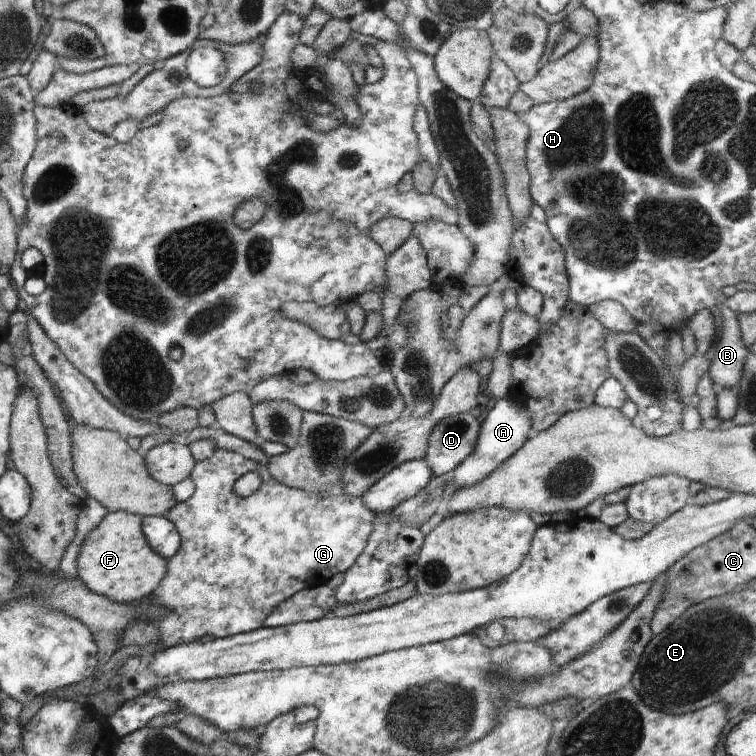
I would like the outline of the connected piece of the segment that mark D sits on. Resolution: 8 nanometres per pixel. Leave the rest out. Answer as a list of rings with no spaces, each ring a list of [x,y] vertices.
[[[474,412],[460,413],[439,420],[430,431],[425,455],[423,456],[425,463],[431,470],[432,477],[446,475],[451,470],[454,470],[456,466],[460,465],[461,462],[472,452],[472,450],[476,448],[480,429],[481,423],[476,419],[476,413]]]

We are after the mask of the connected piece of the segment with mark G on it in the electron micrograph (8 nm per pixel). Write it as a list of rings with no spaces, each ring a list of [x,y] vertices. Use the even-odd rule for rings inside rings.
[[[216,449],[210,458],[202,461],[196,461],[194,468],[189,476],[194,483],[195,489],[190,498],[185,501],[176,503],[165,514],[170,522],[177,526],[179,535],[181,536],[181,545],[177,553],[167,560],[166,574],[158,583],[158,586],[152,591],[148,600],[152,600],[158,607],[161,607],[159,614],[159,642],[164,648],[173,647],[180,643],[192,643],[199,641],[204,634],[214,636],[214,638],[229,637],[238,633],[250,632],[259,629],[263,626],[264,619],[274,611],[276,607],[280,606],[283,600],[290,598],[298,591],[316,586],[324,585],[335,574],[345,573],[362,554],[366,543],[368,542],[370,533],[373,531],[373,524],[377,514],[372,512],[367,506],[364,506],[362,497],[353,497],[340,494],[326,494],[326,493],[309,493],[305,490],[292,488],[278,482],[268,472],[265,466],[262,466],[254,459],[248,459],[241,454],[236,454],[222,449]],[[246,472],[257,472],[261,478],[261,485],[259,489],[248,497],[241,497],[234,492],[234,482]]]

